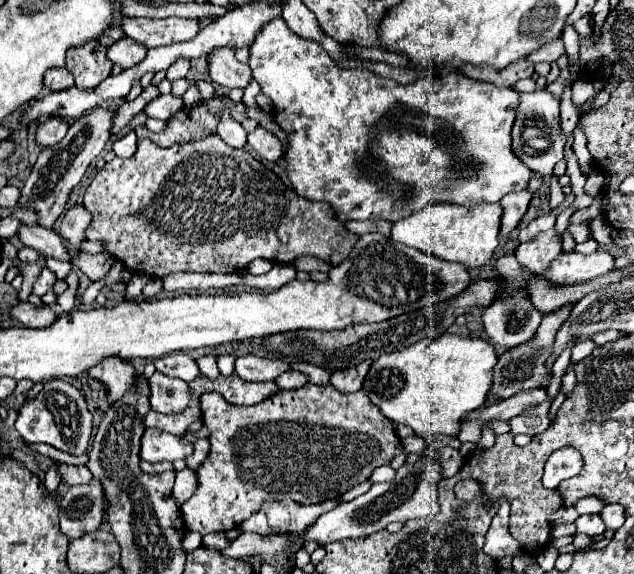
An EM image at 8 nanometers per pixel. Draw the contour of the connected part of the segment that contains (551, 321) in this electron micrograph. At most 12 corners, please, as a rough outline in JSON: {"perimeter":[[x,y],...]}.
{"perimeter":[[572,305],[542,317],[534,339],[498,357],[490,399],[548,385],[544,361]]}

